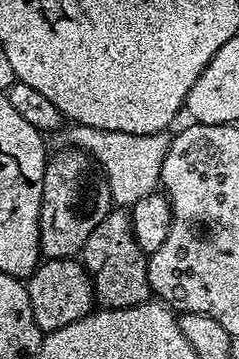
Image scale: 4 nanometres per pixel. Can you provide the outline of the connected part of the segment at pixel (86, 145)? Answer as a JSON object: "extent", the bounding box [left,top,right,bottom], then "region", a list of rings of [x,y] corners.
{"extent":[60,125,170,209],"region":[[[70,125],[61,132],[60,137],[66,142],[63,144],[67,148],[85,151],[98,164],[106,177],[110,198],[119,208],[129,209],[136,201],[140,201],[140,197],[148,197],[159,190],[162,162],[170,148],[169,134],[137,135]]]}

